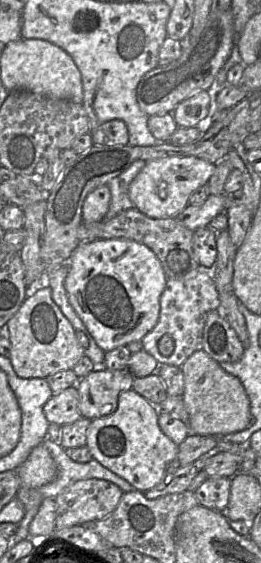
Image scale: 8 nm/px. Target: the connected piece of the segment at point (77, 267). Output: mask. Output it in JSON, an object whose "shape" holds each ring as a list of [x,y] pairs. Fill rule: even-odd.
{"shape":[[[96,239],[93,241],[82,241],[74,250],[69,259],[64,263],[68,264],[68,274],[65,279],[65,289],[77,315],[80,317],[96,344],[108,352],[120,346],[127,346],[131,342],[141,341],[158,322],[160,314],[160,298],[167,284],[167,277],[157,256],[144,244],[130,239]]]}

